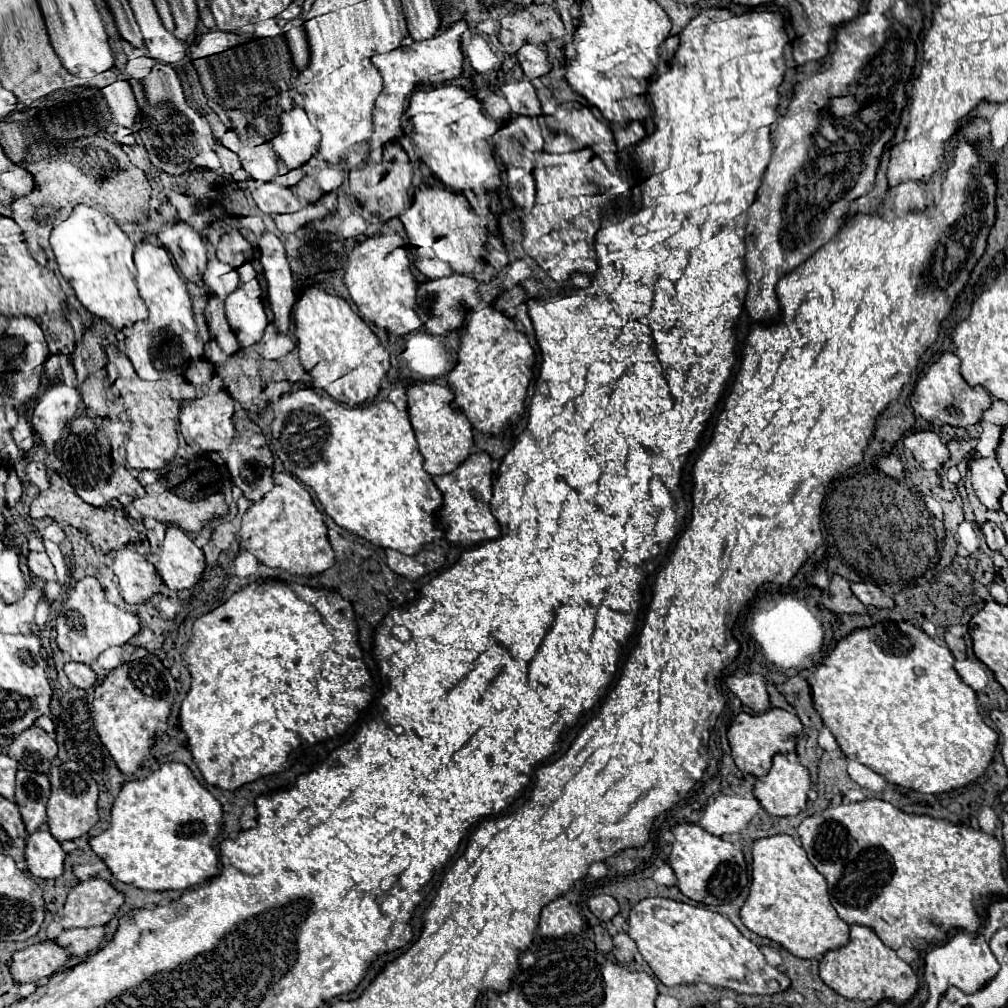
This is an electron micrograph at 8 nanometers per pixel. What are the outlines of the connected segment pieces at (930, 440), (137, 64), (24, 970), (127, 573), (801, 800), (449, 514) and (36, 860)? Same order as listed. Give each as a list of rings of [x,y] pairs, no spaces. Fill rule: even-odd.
[[[933,431],[911,433],[909,437],[905,437],[903,443],[923,469],[941,469],[943,463],[949,459],[949,449]]]
[[[137,57],[137,59],[127,61],[127,69],[125,71],[127,71],[129,77],[143,79],[151,71],[153,65],[155,65],[155,59],[151,59],[151,57]]]
[[[41,941],[23,951],[13,953],[11,973],[17,983],[29,981],[45,981],[53,973],[57,973],[69,959],[67,949],[55,945],[55,941]]]
[[[119,549],[113,559],[113,571],[119,579],[121,595],[127,603],[145,603],[161,591],[161,577],[157,569],[137,551]]]
[[[785,753],[773,757],[773,767],[755,783],[755,797],[769,815],[799,815],[807,807],[811,775],[799,761],[789,761]]]
[[[481,451],[469,455],[453,473],[433,477],[433,481],[443,493],[443,507],[439,511],[439,521],[445,527],[447,541],[463,547],[473,547],[481,541],[491,541],[501,537],[499,523],[489,509],[493,493],[493,459],[489,453]]]
[[[43,827],[27,837],[25,861],[33,877],[57,879],[63,875],[63,863],[67,853],[61,849],[59,841]]]

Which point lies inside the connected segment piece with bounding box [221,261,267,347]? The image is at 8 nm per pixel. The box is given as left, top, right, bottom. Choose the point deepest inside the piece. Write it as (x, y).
(244, 310)

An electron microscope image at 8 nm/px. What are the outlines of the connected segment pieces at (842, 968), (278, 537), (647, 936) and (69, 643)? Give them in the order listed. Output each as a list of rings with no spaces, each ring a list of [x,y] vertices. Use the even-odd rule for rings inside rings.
[[[865,925],[851,927],[851,939],[845,947],[827,951],[819,963],[821,979],[847,999],[859,1001],[893,1001],[895,1005],[905,1005],[917,991],[917,977],[909,963],[905,963],[897,951],[887,947],[875,931]]]
[[[273,473],[273,479],[275,487],[243,515],[239,531],[241,547],[253,553],[263,565],[279,567],[295,575],[313,575],[329,569],[335,561],[335,553],[327,539],[323,515],[311,493],[289,473]]]
[[[663,897],[643,899],[629,913],[627,933],[637,943],[639,953],[653,973],[667,987],[703,981],[737,993],[773,995],[791,985],[791,979],[783,971],[767,965],[761,949],[743,937],[727,917],[703,907]]]
[[[83,577],[81,581],[77,581],[77,585],[73,587],[73,593],[63,603],[59,617],[57,617],[57,645],[59,645],[59,649],[71,661],[79,661],[85,665],[95,663],[97,657],[105,649],[109,649],[113,645],[127,643],[139,631],[141,631],[139,617],[125,611],[125,609],[111,605],[105,599],[105,591],[95,577]]]

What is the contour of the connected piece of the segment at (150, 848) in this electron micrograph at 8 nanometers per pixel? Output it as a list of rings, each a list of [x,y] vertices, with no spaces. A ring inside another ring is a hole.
[[[169,761],[153,771],[143,781],[129,781],[123,785],[119,797],[111,809],[111,827],[99,837],[89,839],[93,851],[107,863],[111,873],[123,881],[149,891],[187,889],[205,883],[217,873],[217,853],[213,849],[215,839],[223,827],[221,803],[193,777],[193,771],[179,761]]]

